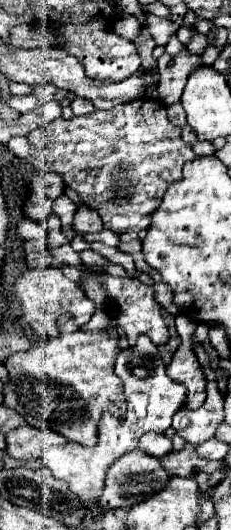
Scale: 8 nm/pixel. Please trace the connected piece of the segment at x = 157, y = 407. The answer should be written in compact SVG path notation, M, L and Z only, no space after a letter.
M139 335L133 347L119 351L115 361L115 373L119 375L125 387L125 397L127 397L125 421L103 413L97 427L97 445L83 447L81 443L67 441L65 445L49 447L43 453L43 461L53 471L53 475L57 479L67 481L69 489L77 493L81 501L87 501L91 509L97 507L97 497L103 489L103 477L105 477L107 465L111 465L111 461L117 461L123 453L133 451L143 433L147 431L163 433L167 427L171 427L171 417L175 415L177 409L183 407L183 401L187 395L181 383L175 383L173 379L167 377L165 363L161 361L157 347L147 335Z

